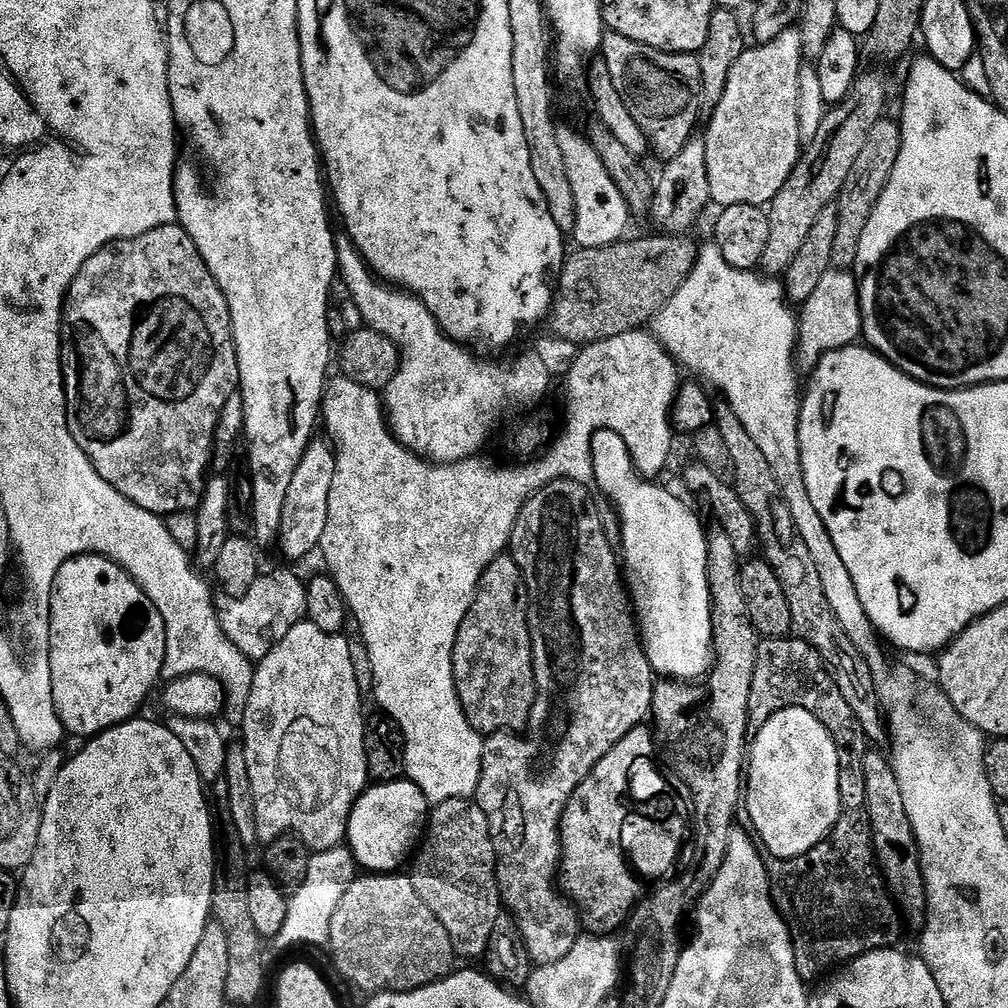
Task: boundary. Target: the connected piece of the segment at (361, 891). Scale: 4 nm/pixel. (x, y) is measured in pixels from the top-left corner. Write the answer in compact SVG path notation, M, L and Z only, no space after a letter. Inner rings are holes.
M360 874L352 881L352 885L346 890L346 894L342 898L340 908L334 910L334 918L330 922L330 934L328 935L327 947L332 948L332 960L336 963L336 968L353 984L356 988L361 988L367 994L379 994L381 992L413 992L415 988L425 988L428 984L436 984L444 979L445 976L451 976L454 971L452 963L458 960L456 955L456 946L452 943L450 934L446 930L446 926L442 926L442 922L434 914L434 910L430 910L430 906L426 906L426 902L422 902L422 898L416 892L416 887L412 884L411 875L408 874Z

